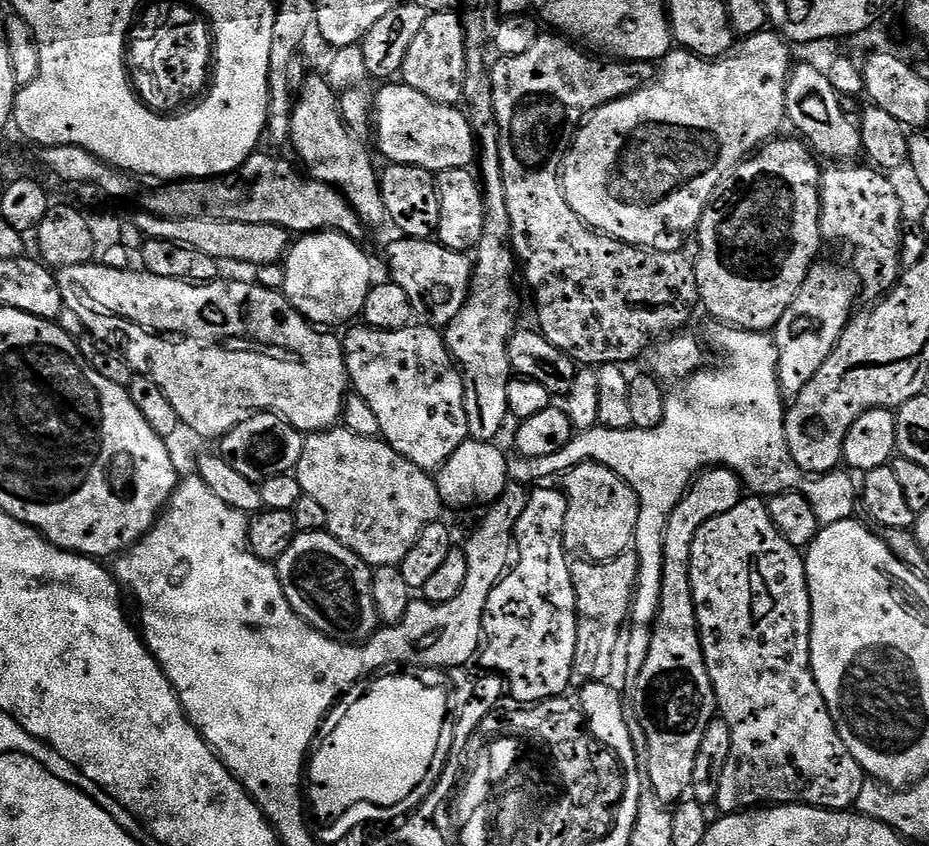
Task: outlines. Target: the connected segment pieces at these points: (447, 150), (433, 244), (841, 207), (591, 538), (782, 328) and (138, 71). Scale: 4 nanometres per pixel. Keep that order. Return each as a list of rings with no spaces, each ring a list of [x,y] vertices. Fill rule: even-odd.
[[[388,82],[381,88],[384,89],[374,96],[375,151],[380,151],[388,164],[418,166],[439,174],[446,170],[468,168],[471,160],[473,163],[477,159],[476,135],[467,115],[459,107],[434,102],[403,82]]]
[[[396,238],[396,241],[388,248],[388,272],[391,283],[402,286],[402,291],[406,298],[410,298],[410,306],[417,317],[420,316],[425,325],[437,330],[448,327],[450,322],[454,322],[454,317],[458,315],[458,310],[468,297],[470,282],[472,281],[472,266],[474,260],[471,255],[463,252],[455,252],[446,246],[442,246],[435,239],[431,240],[410,240],[407,238]]]
[[[828,166],[820,177],[820,239],[832,244],[844,243],[852,251],[852,268],[864,287],[864,292],[872,298],[883,298],[896,287],[902,275],[900,262],[900,237],[905,223],[902,206],[888,186],[888,177],[875,167],[856,168],[860,166]]]
[[[585,462],[563,473],[562,491],[568,499],[564,543],[576,552],[588,552],[592,562],[613,560],[633,547],[638,530],[640,500],[628,484],[617,482],[614,470]]]
[[[817,262],[806,274],[806,282],[798,290],[794,302],[776,323],[774,339],[778,350],[778,386],[785,398],[794,398],[806,390],[806,382],[822,370],[822,362],[830,358],[838,338],[842,338],[844,327],[854,315],[852,288],[844,276],[832,264]]]
[[[152,4],[148,9],[145,7],[144,17],[142,12],[138,23],[131,29],[130,43],[126,48],[126,64],[134,91],[157,114],[172,114],[191,105],[210,84],[210,69],[214,64],[210,25],[197,9],[184,4]]]

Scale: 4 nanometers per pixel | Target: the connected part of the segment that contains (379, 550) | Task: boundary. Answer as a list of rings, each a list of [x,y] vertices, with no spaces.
[[[343,426],[311,433],[304,441],[302,458],[296,463],[294,475],[300,483],[301,493],[315,498],[322,510],[326,510],[327,531],[373,569],[399,566],[406,554],[414,550],[418,534],[422,534],[426,526],[437,523],[441,519],[440,511],[444,512],[446,508],[435,479],[425,469],[402,458],[402,454],[394,451],[383,438],[359,436]]]

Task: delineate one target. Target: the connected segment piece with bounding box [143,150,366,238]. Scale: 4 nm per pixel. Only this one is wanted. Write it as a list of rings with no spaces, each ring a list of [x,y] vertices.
[[[258,150],[237,172],[212,176],[208,180],[161,183],[153,192],[145,194],[143,211],[149,216],[171,220],[210,218],[218,222],[269,224],[284,228],[290,234],[340,232],[360,238],[366,228],[358,213],[348,205],[348,199],[337,188],[305,178],[289,160],[279,160]]]

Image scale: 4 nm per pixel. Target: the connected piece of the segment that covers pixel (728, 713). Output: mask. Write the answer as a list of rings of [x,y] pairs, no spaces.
[[[741,498],[741,499],[740,499],[740,501],[739,501],[739,502],[738,502],[738,506],[734,506],[734,510],[726,510],[726,514],[718,514],[718,515],[717,515],[717,516],[712,516],[712,517],[711,517],[711,518],[709,518],[709,519],[708,519],[708,520],[707,520],[707,522],[705,522],[705,523],[704,523],[704,524],[703,524],[703,525],[702,525],[702,527],[701,527],[701,528],[700,528],[700,529],[699,529],[699,530],[698,530],[698,534],[694,534],[694,542],[693,542],[693,543],[692,543],[692,553],[691,553],[691,554],[690,554],[690,586],[691,586],[691,587],[692,587],[692,597],[693,597],[693,598],[694,598],[694,606],[695,606],[695,607],[696,607],[696,621],[697,621],[697,622],[698,622],[698,630],[699,630],[699,631],[700,631],[700,645],[701,645],[701,646],[702,646],[702,654],[703,654],[703,655],[704,655],[704,661],[705,661],[705,662],[706,662],[706,670],[707,670],[707,671],[708,671],[708,673],[709,673],[709,674],[710,674],[710,682],[711,682],[711,683],[712,683],[712,689],[713,689],[713,690],[714,690],[714,694],[715,694],[715,695],[716,695],[716,707],[717,707],[717,709],[718,709],[718,712],[719,712],[719,715],[720,715],[720,716],[721,716],[721,717],[722,717],[722,719],[723,719],[723,720],[724,720],[724,721],[725,721],[725,722],[726,722],[726,726],[730,726],[730,738],[731,738],[731,739],[732,739],[732,749],[731,749],[731,750],[730,750],[730,758],[729,758],[729,759],[728,759],[728,761],[727,761],[727,762],[726,762],[726,770],[722,770],[722,778],[721,778],[721,779],[720,779],[720,781],[719,781],[719,782],[718,782],[718,794],[717,794],[717,795],[716,795],[716,799],[715,799],[715,801],[714,801],[714,804],[715,804],[715,807],[717,807],[717,806],[718,806],[718,807],[720,807],[720,808],[721,808],[721,809],[720,809],[720,810],[719,810],[719,811],[720,811],[720,812],[721,812],[721,813],[724,813],[724,814],[731,814],[731,813],[733,813],[733,812],[738,812],[738,811],[741,811],[741,810],[751,810],[751,809],[754,809],[754,808],[759,808],[759,807],[761,807],[761,806],[775,806],[775,805],[778,805],[778,804],[805,804],[805,805],[806,805],[806,806],[814,806],[814,807],[815,807],[815,808],[831,808],[831,809],[833,809],[833,810],[848,810],[848,809],[851,809],[851,808],[852,808],[852,807],[853,807],[853,805],[855,805],[855,803],[856,803],[856,799],[857,799],[857,798],[858,798],[858,797],[859,797],[859,796],[860,796],[860,795],[861,795],[861,794],[862,794],[862,790],[863,790],[863,789],[864,789],[864,786],[865,786],[865,783],[866,783],[866,773],[864,773],[864,771],[863,771],[863,770],[862,770],[862,766],[858,766],[858,762],[857,762],[857,761],[856,761],[856,760],[855,760],[855,758],[854,758],[854,757],[853,757],[853,756],[852,756],[852,755],[851,755],[851,754],[850,754],[850,750],[849,750],[849,749],[848,749],[848,747],[847,747],[847,746],[846,746],[846,745],[844,745],[844,743],[843,743],[843,742],[842,742],[842,738],[841,738],[841,737],[840,737],[840,732],[839,732],[839,730],[838,730],[838,729],[837,729],[837,728],[836,728],[836,724],[835,724],[835,722],[834,722],[834,721],[832,721],[832,715],[831,715],[831,714],[830,714],[830,710],[829,710],[829,709],[828,709],[828,707],[827,707],[827,706],[826,706],[826,702],[825,702],[825,701],[824,701],[824,699],[823,699],[823,698],[822,698],[822,694],[821,694],[821,693],[820,693],[820,691],[819,691],[819,690],[818,690],[818,686],[817,686],[817,685],[816,685],[816,679],[815,679],[815,678],[814,678],[814,674],[813,674],[813,673],[812,673],[812,651],[811,651],[811,650],[810,650],[810,638],[811,638],[811,637],[812,637],[812,599],[811,599],[811,598],[810,598],[810,594],[809,594],[809,593],[808,593],[808,579],[807,579],[807,578],[806,578],[806,570],[805,570],[805,569],[804,569],[804,556],[803,556],[803,555],[802,555],[802,552],[801,552],[801,549],[799,549],[799,548],[795,548],[795,547],[794,547],[794,546],[790,546],[790,542],[786,542],[786,538],[782,538],[782,534],[778,534],[778,530],[777,530],[777,529],[776,529],[776,528],[775,528],[775,527],[774,527],[774,526],[773,526],[773,525],[772,525],[772,519],[771,519],[771,518],[770,518],[770,514],[769,514],[769,513],[768,513],[768,505],[767,505],[767,503],[765,503],[765,501],[764,501],[764,500],[763,500],[763,499],[760,499],[760,498]]]

